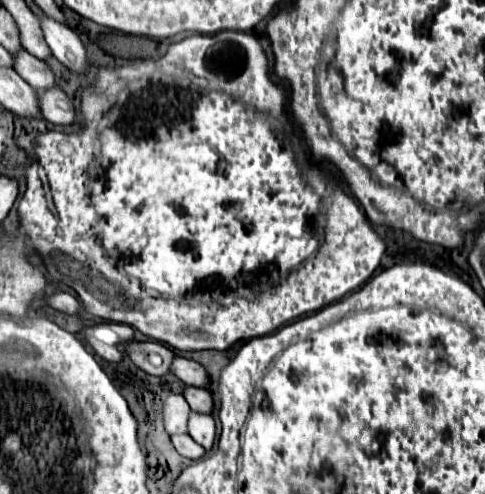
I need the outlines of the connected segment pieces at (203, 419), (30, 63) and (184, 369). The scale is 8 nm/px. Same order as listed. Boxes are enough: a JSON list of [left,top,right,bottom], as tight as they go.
[[189,413,215,451],[13,51,55,91],[171,357,209,389]]

